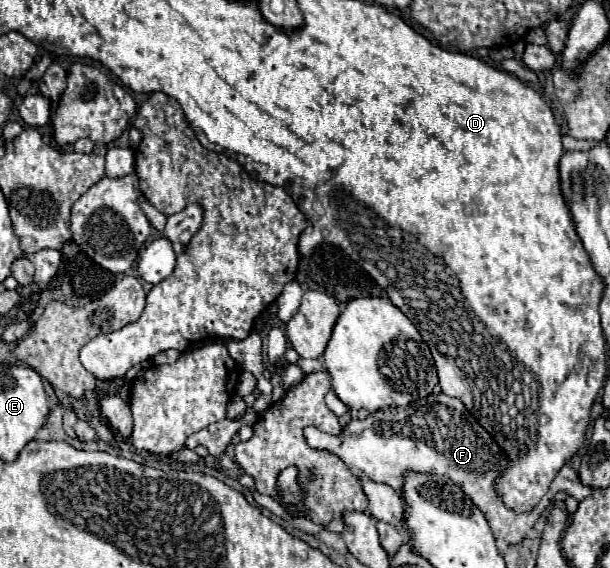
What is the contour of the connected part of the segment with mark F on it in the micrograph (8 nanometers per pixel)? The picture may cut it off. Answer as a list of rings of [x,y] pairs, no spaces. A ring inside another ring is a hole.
[[[429,394],[417,402],[411,402],[405,408],[383,408],[377,414],[367,416],[365,420],[351,420],[343,426],[341,434],[331,436],[313,426],[305,428],[305,438],[309,446],[319,450],[329,450],[337,454],[353,476],[359,480],[373,480],[389,484],[393,490],[401,490],[405,482],[405,472],[421,472],[421,474],[437,474],[451,478],[485,514],[493,536],[505,540],[507,544],[519,544],[525,534],[539,520],[543,510],[549,506],[551,498],[559,490],[567,490],[579,502],[587,498],[593,490],[589,486],[581,486],[577,472],[567,462],[555,480],[551,482],[547,494],[539,500],[539,504],[529,512],[515,512],[503,504],[495,490],[495,482],[507,470],[507,456],[501,446],[491,438],[491,434],[475,420],[475,416],[465,408],[459,398],[451,398],[441,394]],[[491,440],[493,440],[493,464],[491,464]]]

